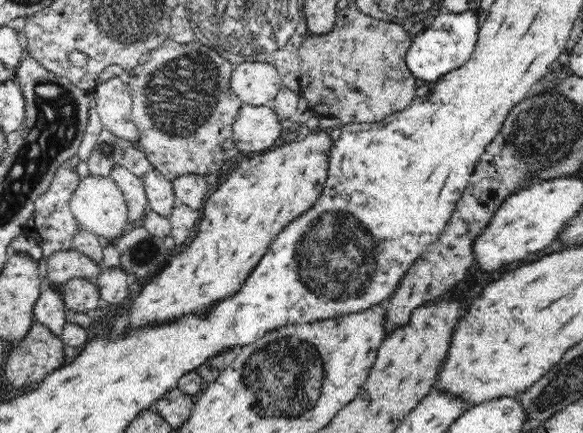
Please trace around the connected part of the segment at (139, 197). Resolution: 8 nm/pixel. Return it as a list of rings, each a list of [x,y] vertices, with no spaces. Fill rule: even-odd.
[[[117,165],[111,170],[110,179],[123,192],[128,207],[127,221],[135,225],[147,211],[150,211],[143,178],[137,178],[126,167]]]

